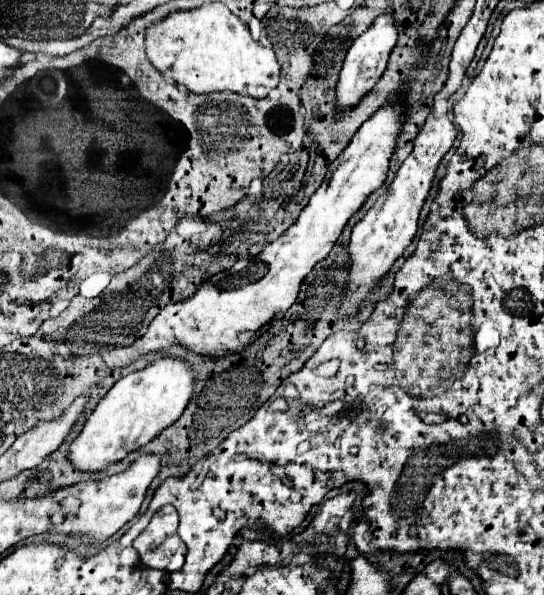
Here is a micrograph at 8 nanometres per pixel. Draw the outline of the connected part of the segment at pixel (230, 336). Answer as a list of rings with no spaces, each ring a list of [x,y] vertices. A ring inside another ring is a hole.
[[[397,104],[379,108],[329,166],[323,184],[311,196],[293,226],[289,226],[261,254],[237,260],[235,266],[201,282],[193,296],[161,308],[149,324],[147,334],[137,338],[131,346],[101,350],[105,366],[123,368],[141,354],[169,348],[173,342],[207,356],[225,356],[225,352],[241,352],[241,348],[247,348],[257,338],[255,332],[261,330],[261,326],[289,310],[297,298],[301,280],[305,280],[313,266],[331,252],[349,218],[361,208],[367,196],[385,182],[401,122],[403,108],[397,108]]]

